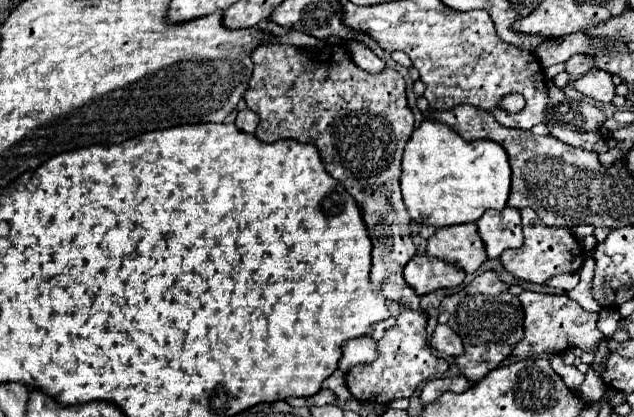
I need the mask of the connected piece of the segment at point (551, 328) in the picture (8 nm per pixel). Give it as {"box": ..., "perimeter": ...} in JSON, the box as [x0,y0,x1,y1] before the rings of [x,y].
{"box":[513,292,605,358],"perimeter":[[[521,292],[519,302],[525,312],[525,338],[515,344],[513,354],[519,358],[525,356],[545,356],[545,354],[559,354],[569,348],[579,346],[583,352],[595,350],[597,344],[605,338],[597,330],[597,314],[585,312],[575,300],[569,300],[565,294],[537,294],[537,292]]]}

